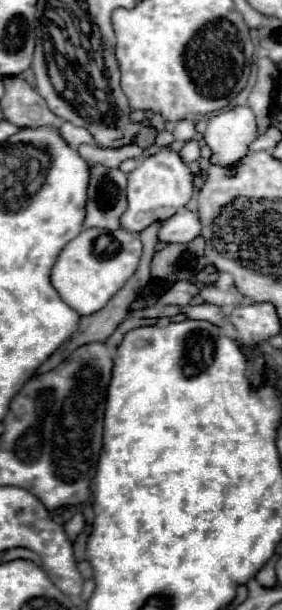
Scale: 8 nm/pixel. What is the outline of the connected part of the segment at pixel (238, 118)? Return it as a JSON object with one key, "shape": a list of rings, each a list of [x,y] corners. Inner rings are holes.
{"shape":[[[235,106],[213,116],[203,136],[211,148],[213,162],[231,166],[251,152],[249,146],[259,138],[259,130],[251,108]]]}

